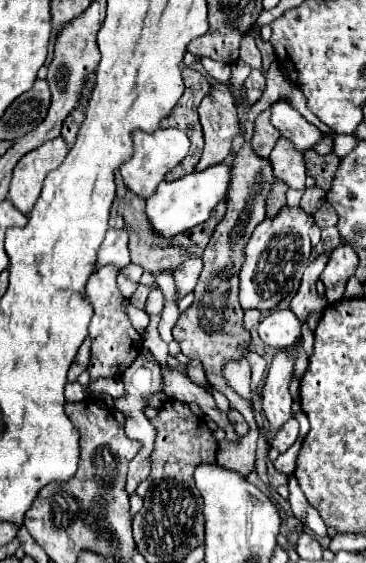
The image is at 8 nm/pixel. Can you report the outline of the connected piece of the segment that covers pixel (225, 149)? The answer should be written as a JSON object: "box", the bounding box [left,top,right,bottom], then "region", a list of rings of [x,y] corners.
{"box":[197,82,241,170],"region":[[[213,82],[211,92],[203,98],[197,112],[205,134],[205,148],[197,170],[205,170],[213,164],[221,164],[229,156],[231,142],[241,132],[241,124],[227,84]]]}

